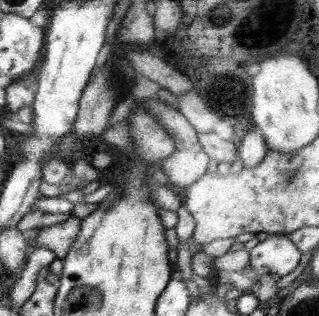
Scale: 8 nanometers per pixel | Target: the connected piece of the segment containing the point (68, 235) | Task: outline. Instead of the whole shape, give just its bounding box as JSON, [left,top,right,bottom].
[37,215,81,261]

